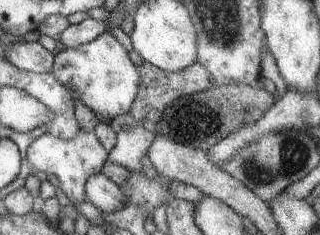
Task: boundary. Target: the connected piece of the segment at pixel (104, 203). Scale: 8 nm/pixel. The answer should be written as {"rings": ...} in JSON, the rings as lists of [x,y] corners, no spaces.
{"rings":[[[96,173],[86,181],[86,201],[105,214],[127,206],[122,187],[103,173]]]}

